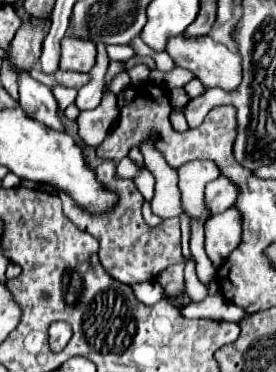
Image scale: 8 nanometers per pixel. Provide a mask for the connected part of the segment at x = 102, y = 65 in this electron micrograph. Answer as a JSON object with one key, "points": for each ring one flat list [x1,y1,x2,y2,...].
{"points":[[96,45,98,47,98,65,90,71,90,77,94,77,94,81,86,83,84,87,78,89,78,97,76,97,76,107,80,111,86,109,94,109,100,105,102,99,102,87,104,87,104,75,108,69,108,55,106,55,106,47,104,45]]}

